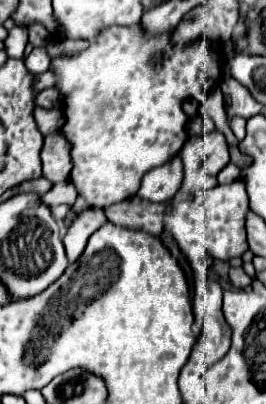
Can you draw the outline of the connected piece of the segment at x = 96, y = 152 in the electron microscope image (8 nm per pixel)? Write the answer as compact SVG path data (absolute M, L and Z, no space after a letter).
M110 26L98 38L92 40L90 50L78 56L52 60L52 70L58 74L56 88L64 94L66 124L62 126L62 132L72 146L70 152L74 168L70 172L70 182L76 186L78 194L82 194L88 204L96 208L108 208L116 202L132 198L138 192L142 176L148 170L162 166L180 152L188 138L188 116L182 112L182 102L194 94L202 94L208 88L208 72L212 72L212 68L216 68L216 74L212 74L212 78L220 80L218 44L212 44L206 38L180 46L168 60L156 66L150 58L154 52L162 50L168 40L168 34L158 38L146 38L140 26Z

